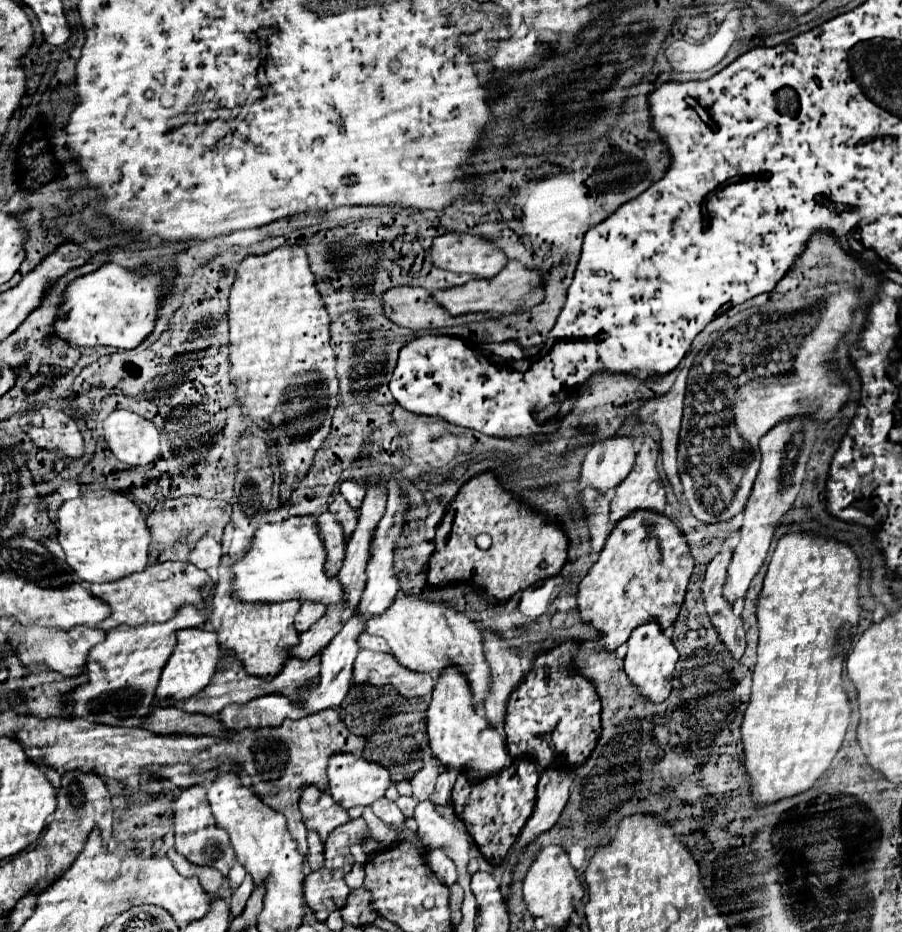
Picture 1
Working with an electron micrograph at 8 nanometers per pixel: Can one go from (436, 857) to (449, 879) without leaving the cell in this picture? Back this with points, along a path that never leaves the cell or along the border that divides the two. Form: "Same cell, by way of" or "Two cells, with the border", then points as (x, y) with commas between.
Same cell, by way of (451, 869)

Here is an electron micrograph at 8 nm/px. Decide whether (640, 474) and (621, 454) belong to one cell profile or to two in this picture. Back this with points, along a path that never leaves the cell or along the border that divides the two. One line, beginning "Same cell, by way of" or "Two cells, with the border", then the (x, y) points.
Two cells, with the border (612, 492), (631, 472), (635, 464), (636, 454)

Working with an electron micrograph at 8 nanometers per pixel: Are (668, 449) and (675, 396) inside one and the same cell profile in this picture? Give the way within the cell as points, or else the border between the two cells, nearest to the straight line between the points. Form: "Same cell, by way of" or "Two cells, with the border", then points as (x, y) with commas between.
Same cell, by way of (664, 423)

